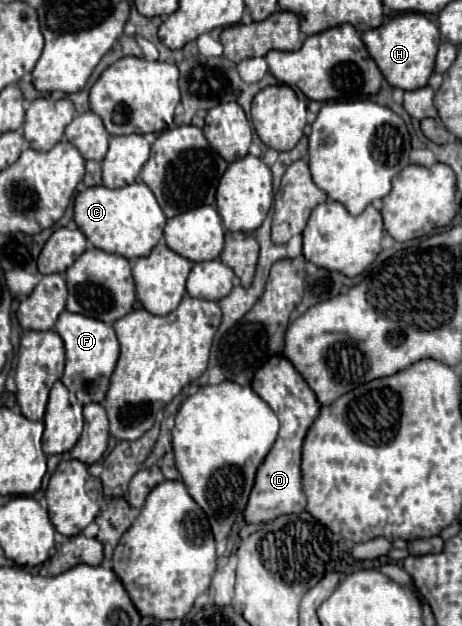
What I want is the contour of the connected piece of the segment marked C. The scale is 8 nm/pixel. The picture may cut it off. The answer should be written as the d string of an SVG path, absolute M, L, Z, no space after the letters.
M141 172L135 184L117 190L93 186L75 196L75 224L87 236L87 248L95 246L109 254L119 254L127 260L137 260L151 254L153 246L163 238L165 222L167 218L153 192L143 184Z

